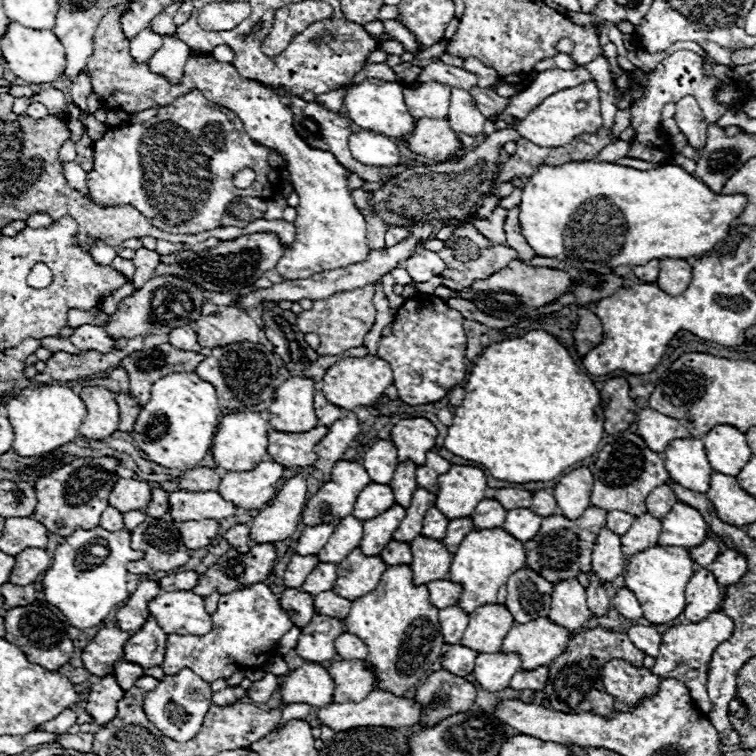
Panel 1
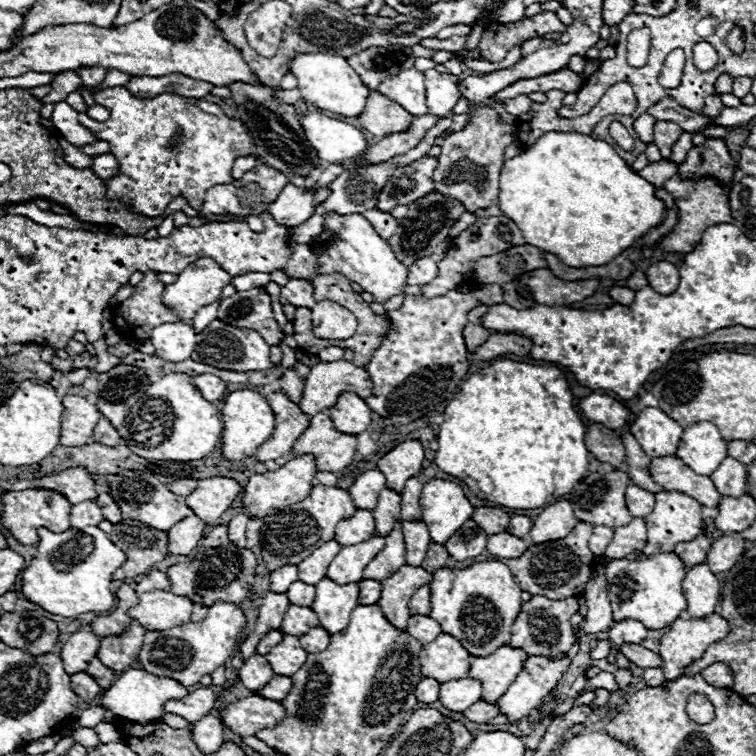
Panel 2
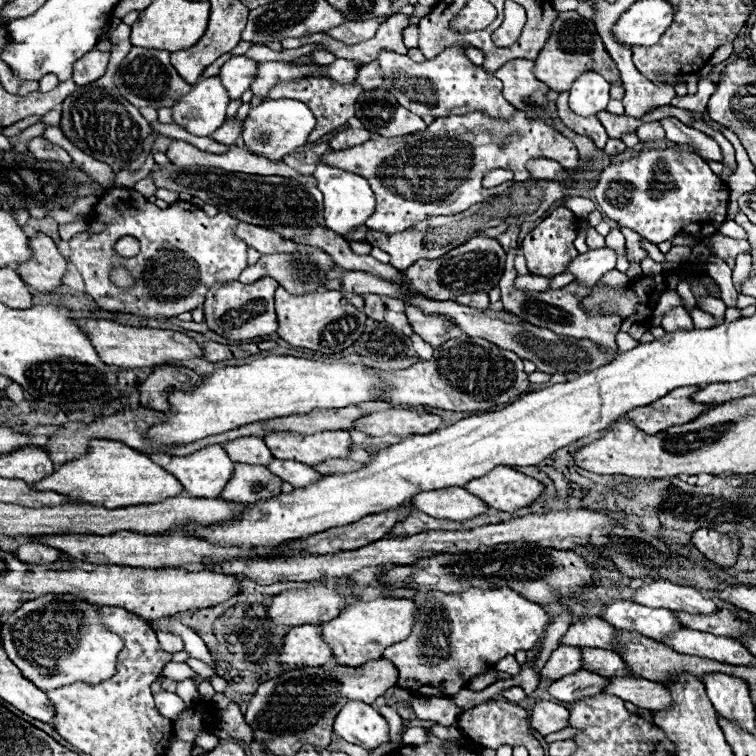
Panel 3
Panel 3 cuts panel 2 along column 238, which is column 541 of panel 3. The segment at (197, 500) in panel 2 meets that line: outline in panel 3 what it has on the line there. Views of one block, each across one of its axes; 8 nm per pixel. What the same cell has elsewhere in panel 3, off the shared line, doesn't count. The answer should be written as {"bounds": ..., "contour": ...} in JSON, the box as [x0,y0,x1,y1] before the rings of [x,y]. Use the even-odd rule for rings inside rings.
{"bounds":[464,466,544,512],"contour":[[[498,466],[492,472],[464,484],[464,490],[480,498],[488,508],[514,512],[530,506],[544,492],[544,486],[522,472]]]}

